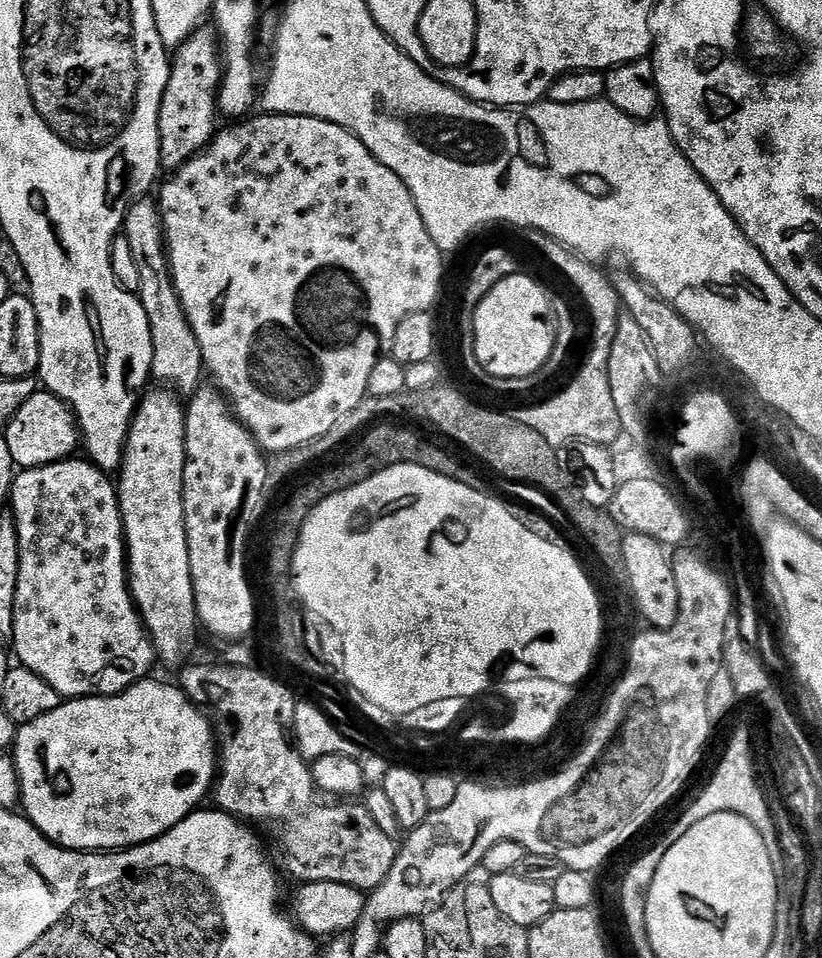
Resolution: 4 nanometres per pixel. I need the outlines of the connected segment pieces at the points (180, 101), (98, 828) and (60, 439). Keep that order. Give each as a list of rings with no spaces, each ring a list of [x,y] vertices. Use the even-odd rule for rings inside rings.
[[[212,26],[197,28],[186,43],[175,49],[171,66],[172,73],[160,107],[158,134],[161,165],[175,170],[198,155],[218,131],[217,92],[222,75],[222,55],[217,29]]]
[[[145,678],[137,684],[131,684],[125,692],[117,696],[86,696],[68,698],[50,714],[34,718],[34,722],[19,725],[16,729],[14,759],[16,776],[20,780],[20,799],[23,815],[39,830],[46,839],[61,848],[71,848],[78,852],[99,852],[101,850],[123,850],[145,844],[166,834],[178,822],[188,817],[189,812],[201,807],[200,799],[209,795],[218,775],[218,737],[212,730],[212,722],[201,709],[197,708],[188,696],[181,692],[175,683],[163,684],[160,680]]]
[[[38,390],[22,405],[22,410],[14,414],[2,439],[10,446],[12,463],[17,469],[41,468],[47,464],[56,464],[59,460],[67,460],[81,443],[78,421],[72,409],[59,400],[52,392]]]

